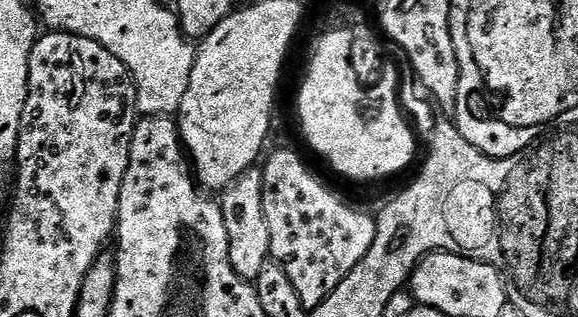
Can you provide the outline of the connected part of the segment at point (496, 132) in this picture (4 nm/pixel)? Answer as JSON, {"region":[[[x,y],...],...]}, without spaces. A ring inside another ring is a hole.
{"region":[[[450,16],[452,42],[456,50],[456,58],[460,66],[460,82],[456,90],[456,106],[452,110],[452,119],[458,126],[458,132],[476,150],[495,160],[503,160],[506,156],[524,150],[535,143],[539,136],[534,132],[518,132],[518,128],[506,128],[506,124],[494,124],[490,120],[490,112],[486,112],[486,100],[482,100],[482,78],[478,78],[478,68],[474,68],[474,60],[468,55],[468,41],[466,40],[466,16],[458,20],[458,16]]]}

